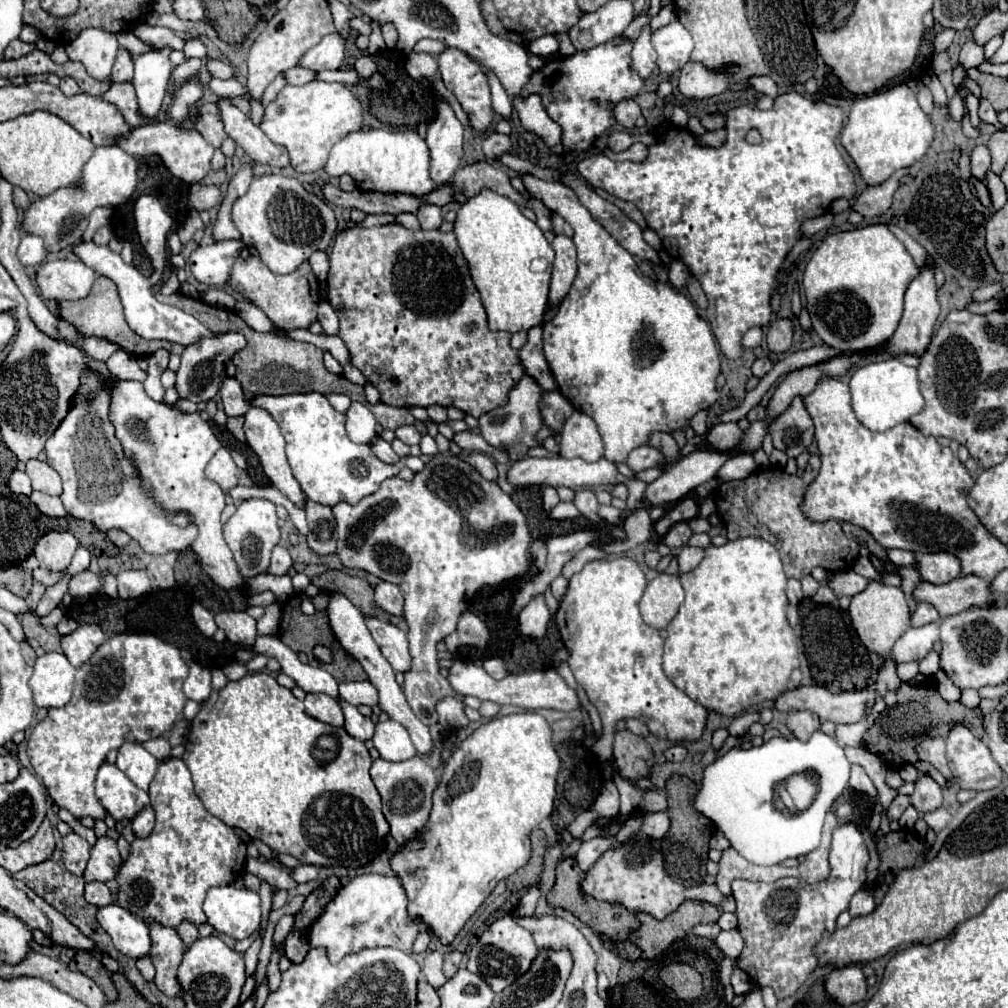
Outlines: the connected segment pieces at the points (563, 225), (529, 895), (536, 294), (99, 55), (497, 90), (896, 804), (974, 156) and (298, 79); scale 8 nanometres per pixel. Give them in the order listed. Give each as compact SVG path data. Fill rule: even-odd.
M551 213L551 223L553 223L553 231L555 231L557 235L567 235L567 237L571 237L571 235L573 235L571 225L569 225L561 215Z
M539 885L537 887L531 887L519 901L519 915L533 915L535 911L535 905L537 905L537 899L539 899Z
M483 187L477 195L461 203L453 233L469 265L471 279L481 293L481 301L489 317L489 329L517 333L539 325L549 309L547 293L551 269L547 269L547 261L553 261L553 249L537 223L527 219L521 213L521 207L509 197ZM535 257L545 257L547 261L543 258L533 261ZM529 265L543 273L533 273Z
M83 29L81 35L65 49L69 53L69 59L81 61L93 79L105 81L111 75L119 43L113 33L101 29Z
M487 73L487 77L489 77L489 85L491 85L491 95L493 95L493 109L495 109L495 113L499 113L501 117L509 119L511 113L513 113L513 107L511 107L511 101L509 101L505 89L501 87L499 79L497 79L493 73Z
M897 795L895 799L893 799L893 803L889 805L889 809L887 809L887 817L893 821L893 819L899 819L901 817L901 813L905 811L905 807L911 803L911 797L907 797L907 795Z
M977 145L971 153L971 173L977 179L985 179L985 173L989 171L989 151L985 145Z
M293 67L293 69L285 71L285 79L289 85L303 85L303 83L313 81L315 73L309 69L303 69L303 67Z

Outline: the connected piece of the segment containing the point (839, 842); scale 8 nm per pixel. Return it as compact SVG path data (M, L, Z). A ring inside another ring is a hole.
M841 823L833 831L829 865L831 875L819 883L803 883L795 877L777 879L773 883L733 881L733 897L737 903L739 933L745 939L745 949L737 957L737 965L759 987L773 987L777 999L793 995L809 973L817 967L815 945L825 931L835 931L835 919L849 907L851 897L865 885L865 865L869 849L855 823Z

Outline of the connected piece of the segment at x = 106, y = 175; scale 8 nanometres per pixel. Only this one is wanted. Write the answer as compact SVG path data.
M115 145L97 147L83 167L79 185L57 189L55 193L33 201L23 211L21 229L29 235L43 237L45 249L49 253L59 253L61 249L73 247L81 241L81 235L87 229L89 213L95 207L117 207L131 197L135 187L137 187L137 159Z

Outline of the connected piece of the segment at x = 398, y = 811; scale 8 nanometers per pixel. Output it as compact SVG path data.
M379 757L373 761L371 779L383 797L383 815L391 825L391 837L403 847L407 841L423 833L431 811L431 795L439 785L439 777L435 775L435 769L431 769L421 757L411 757L399 763L391 763Z

